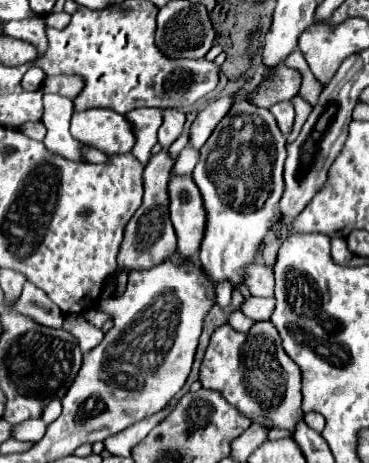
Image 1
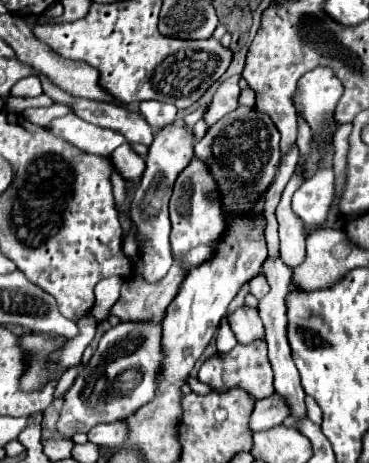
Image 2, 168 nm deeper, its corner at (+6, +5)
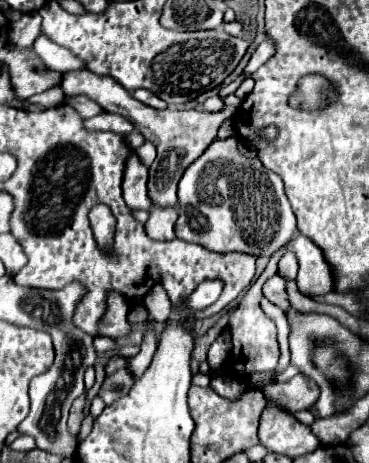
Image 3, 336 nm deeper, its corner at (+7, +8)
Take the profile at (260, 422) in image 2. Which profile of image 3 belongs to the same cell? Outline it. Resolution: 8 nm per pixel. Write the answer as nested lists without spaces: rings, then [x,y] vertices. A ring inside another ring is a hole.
[[[298,374],[288,382],[282,384],[272,384],[266,388],[266,400],[274,400],[278,406],[298,412],[298,410],[308,410],[314,406],[314,402],[320,396],[320,388],[314,380]]]

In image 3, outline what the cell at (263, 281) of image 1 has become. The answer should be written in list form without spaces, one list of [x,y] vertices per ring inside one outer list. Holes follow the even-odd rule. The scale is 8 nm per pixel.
[[[274,276],[274,278],[270,278],[264,284],[264,296],[272,304],[276,304],[278,308],[282,308],[284,312],[290,308],[290,300],[288,300],[288,294],[286,294],[286,282],[280,276]]]

